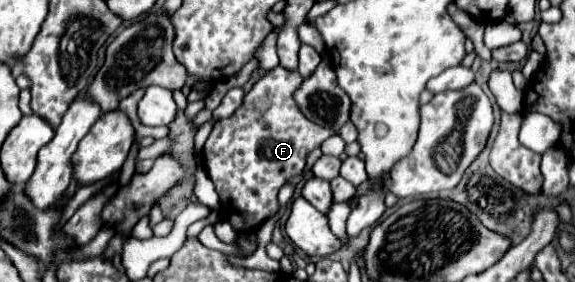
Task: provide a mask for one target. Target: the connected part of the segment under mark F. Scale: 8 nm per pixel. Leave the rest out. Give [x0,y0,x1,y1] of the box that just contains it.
[204,65,334,233]

